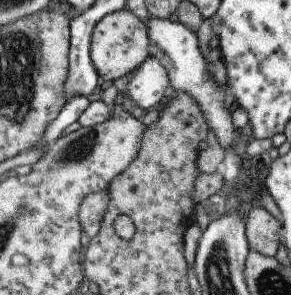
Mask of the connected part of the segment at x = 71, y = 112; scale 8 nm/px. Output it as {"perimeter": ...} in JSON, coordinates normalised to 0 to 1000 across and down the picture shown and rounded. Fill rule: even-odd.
{"perimeter":[[[296,322],[244,325],[227,336],[227,346],[213,356],[206,386],[179,410],[175,424],[151,444],[151,464],[113,502],[141,498],[148,492],[168,492],[186,481],[216,451],[223,431],[237,431],[251,410],[265,410],[265,400],[289,380],[289,369],[309,353],[313,332]]]}

